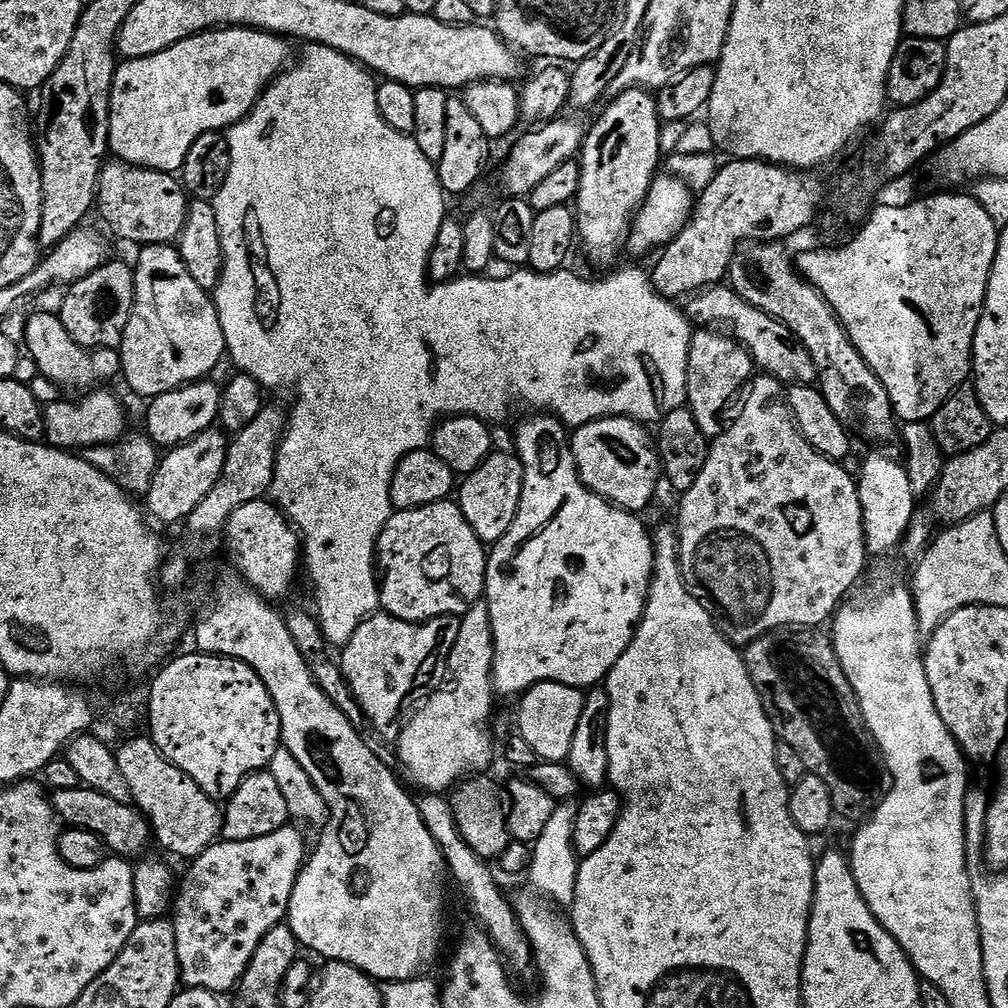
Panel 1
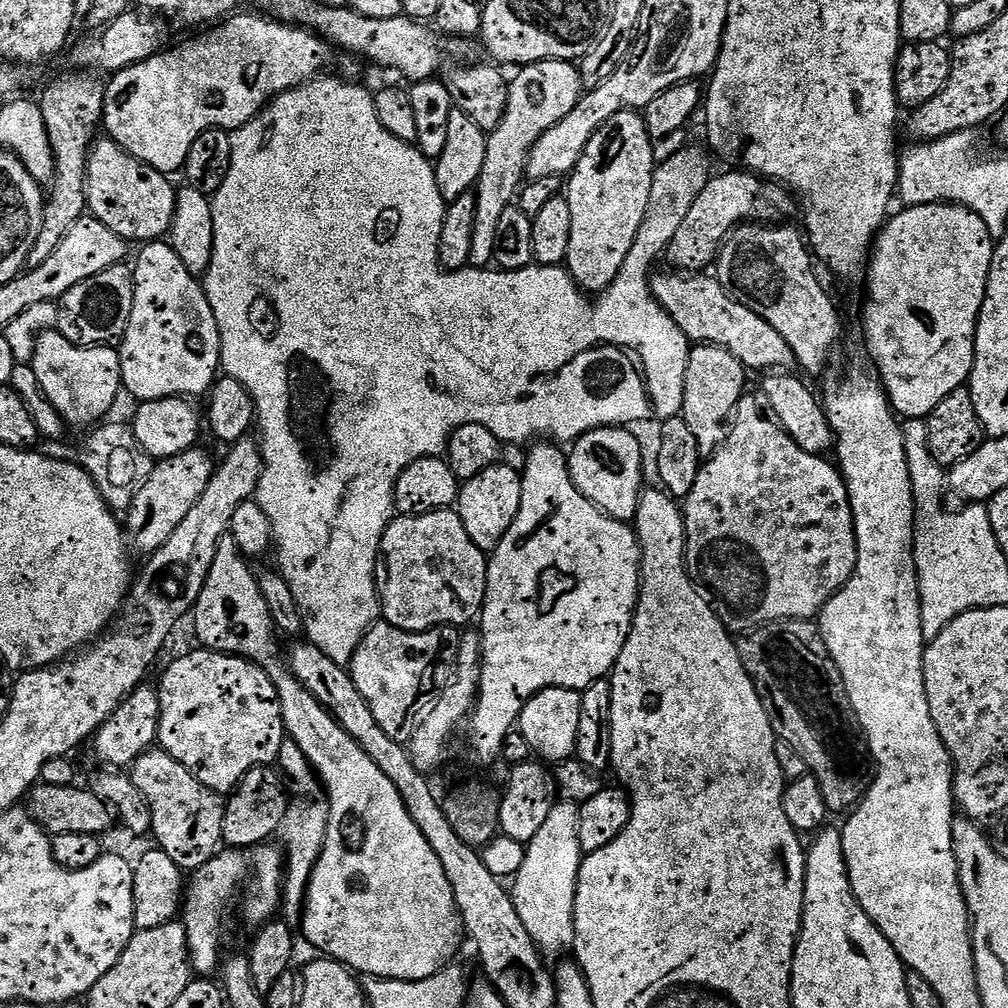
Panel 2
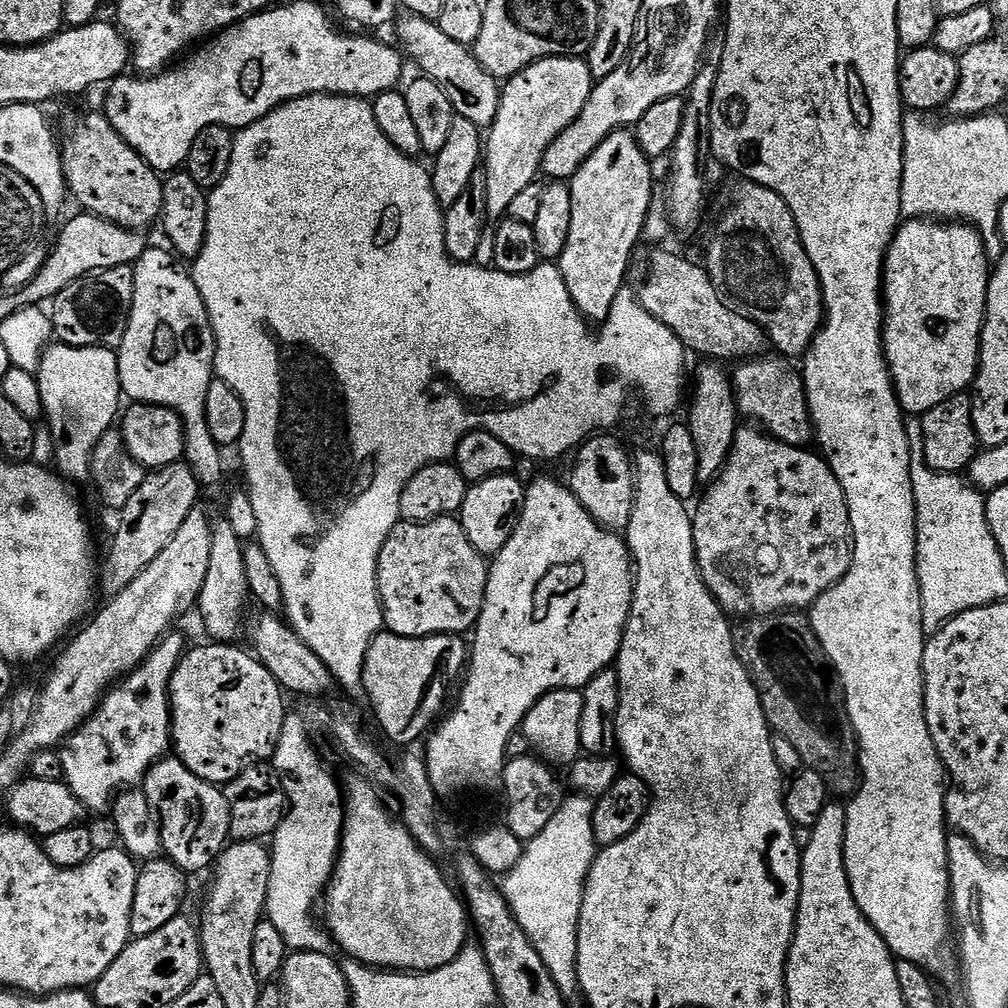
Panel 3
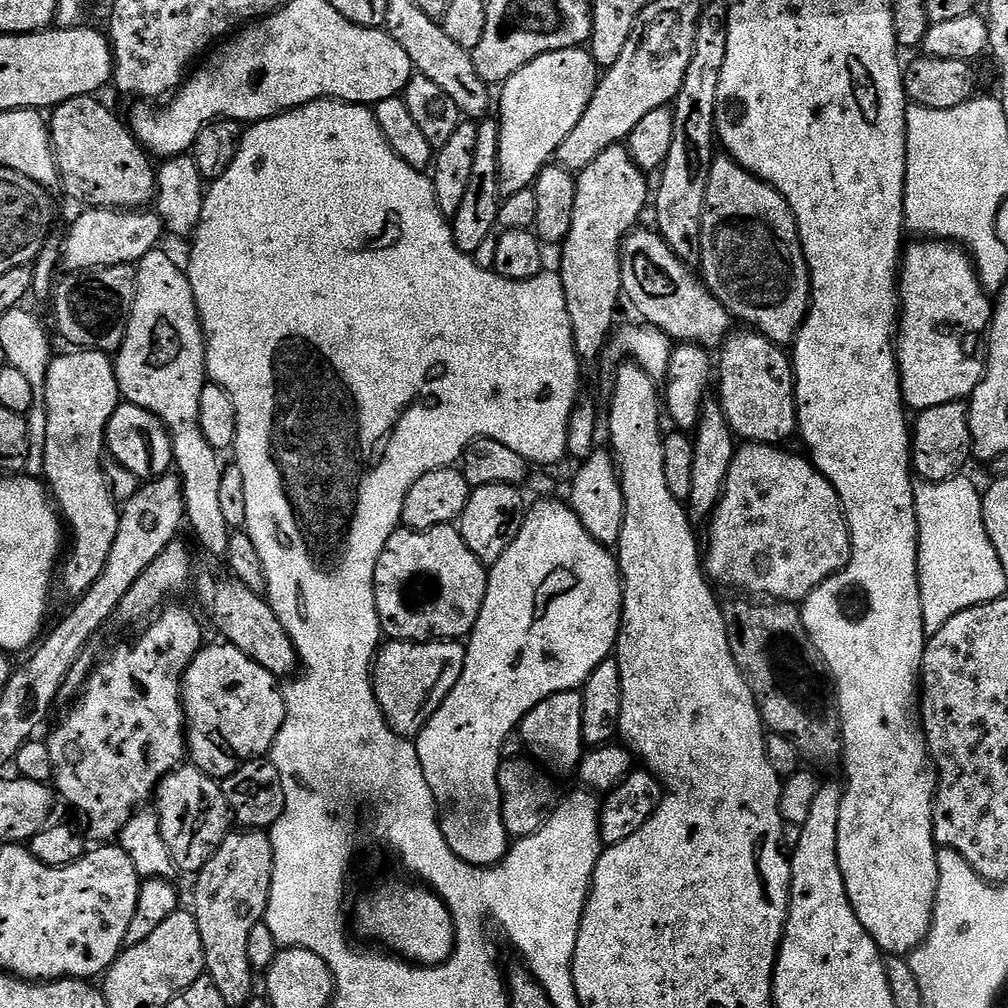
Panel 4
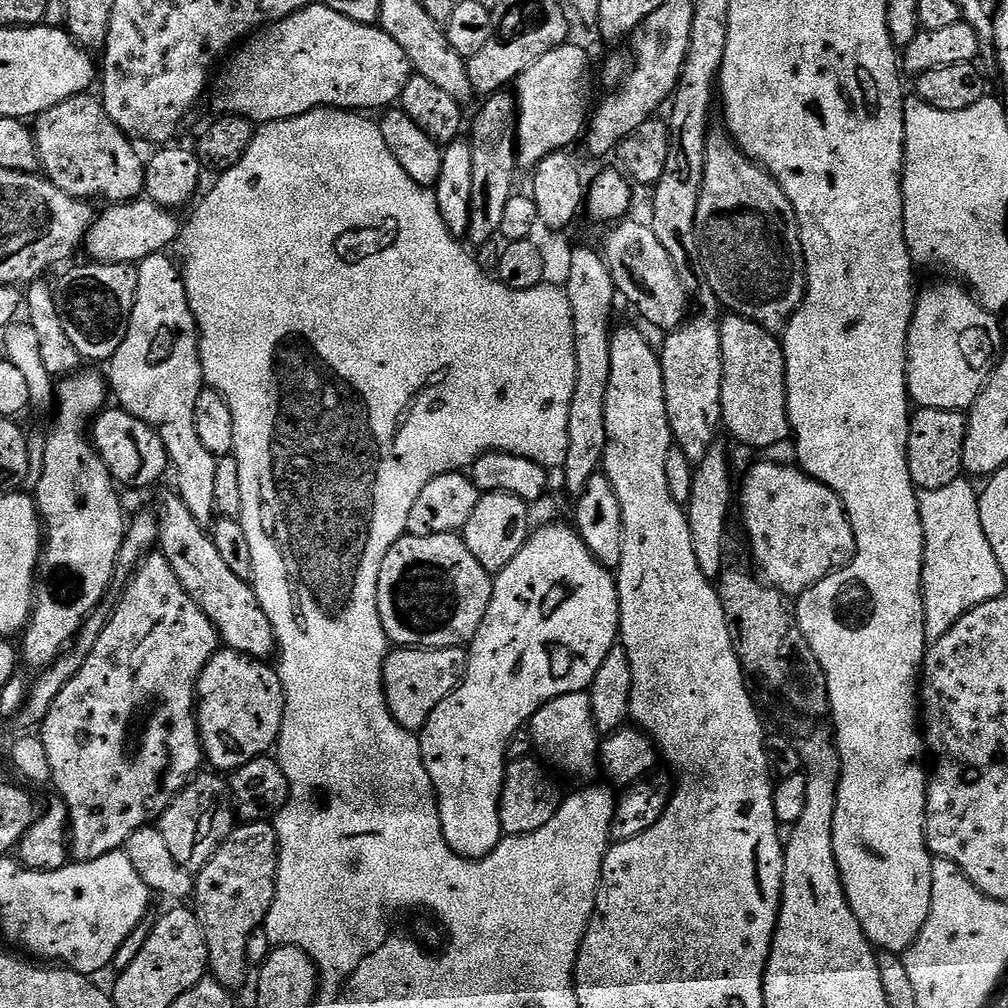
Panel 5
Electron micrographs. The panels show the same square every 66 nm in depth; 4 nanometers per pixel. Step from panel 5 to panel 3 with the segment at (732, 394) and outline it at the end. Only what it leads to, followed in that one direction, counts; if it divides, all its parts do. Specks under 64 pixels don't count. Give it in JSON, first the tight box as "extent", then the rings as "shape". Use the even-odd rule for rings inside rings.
{"extent":[734,354,814,448],"shape":[[[761,354],[748,358],[734,372],[734,395],[739,415],[753,416],[763,431],[795,448],[811,445],[814,440],[812,416],[808,413],[808,399],[804,389],[804,377],[791,368],[789,361],[779,354]]]}

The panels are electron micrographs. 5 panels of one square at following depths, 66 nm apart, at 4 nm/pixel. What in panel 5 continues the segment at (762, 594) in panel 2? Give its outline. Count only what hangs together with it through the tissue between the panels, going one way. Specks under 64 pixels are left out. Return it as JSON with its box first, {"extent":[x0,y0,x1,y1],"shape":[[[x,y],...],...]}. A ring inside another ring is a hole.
{"extent":[738,463,856,594],"shape":[[[759,463],[745,474],[744,485],[741,486],[740,492],[738,488],[738,512],[740,508],[740,516],[744,519],[744,532],[748,535],[749,542],[752,543],[752,556],[756,559],[757,566],[764,571],[765,575],[763,574],[763,577],[784,593],[799,594],[806,591],[807,588],[814,587],[822,578],[826,578],[837,568],[842,568],[852,561],[852,555],[856,553],[856,535],[852,529],[852,524],[848,520],[848,512],[844,509],[844,501],[841,500],[840,495],[833,488],[826,487],[821,480],[814,479],[807,472],[791,464]]]}

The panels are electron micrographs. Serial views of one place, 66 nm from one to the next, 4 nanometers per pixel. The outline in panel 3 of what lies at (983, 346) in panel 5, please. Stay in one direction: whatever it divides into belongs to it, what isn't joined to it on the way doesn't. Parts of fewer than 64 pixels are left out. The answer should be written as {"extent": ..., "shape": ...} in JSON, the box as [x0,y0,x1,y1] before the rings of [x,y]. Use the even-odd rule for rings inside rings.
{"extent":[884,218,990,414],"shape":[[[912,218],[901,223],[900,227],[896,229],[896,237],[888,247],[888,257],[884,260],[884,357],[888,359],[892,385],[896,387],[896,397],[900,399],[900,407],[904,409],[905,413],[923,414],[929,412],[934,410],[934,406],[946,402],[946,398],[967,393],[973,387],[976,369],[980,366],[980,335],[984,329],[989,275],[990,260],[984,251],[984,239],[980,237],[979,231],[970,224],[937,222],[932,218]]]}

